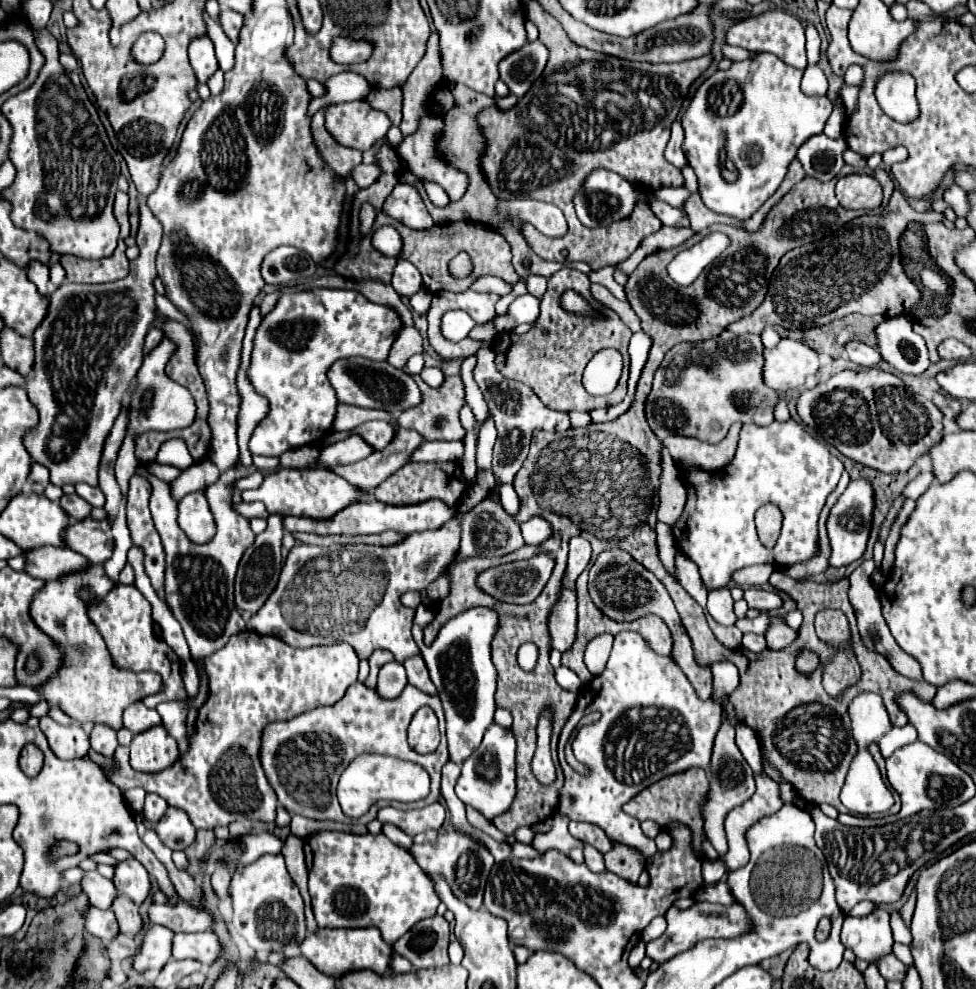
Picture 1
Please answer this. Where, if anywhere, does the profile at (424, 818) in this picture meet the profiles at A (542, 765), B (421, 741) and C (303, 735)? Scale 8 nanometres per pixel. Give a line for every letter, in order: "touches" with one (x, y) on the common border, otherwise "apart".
A: apart
B: apart
C: touches (406, 809)

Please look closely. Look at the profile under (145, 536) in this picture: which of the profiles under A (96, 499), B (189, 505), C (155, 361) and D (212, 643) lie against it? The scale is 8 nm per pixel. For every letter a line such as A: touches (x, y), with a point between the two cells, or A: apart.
A: apart
B: apart
C: touches (127, 490)
D: touches (154, 525)

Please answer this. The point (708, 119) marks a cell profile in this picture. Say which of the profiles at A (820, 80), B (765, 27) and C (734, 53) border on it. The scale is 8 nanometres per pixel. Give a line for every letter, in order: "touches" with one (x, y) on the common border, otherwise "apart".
A: touches (804, 91)
B: touches (780, 59)
C: touches (744, 59)

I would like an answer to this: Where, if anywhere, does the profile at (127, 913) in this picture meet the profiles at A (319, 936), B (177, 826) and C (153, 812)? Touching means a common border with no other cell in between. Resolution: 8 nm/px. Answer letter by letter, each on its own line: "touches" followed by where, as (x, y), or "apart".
A: apart
B: apart
C: apart

